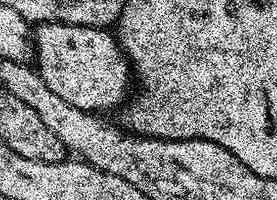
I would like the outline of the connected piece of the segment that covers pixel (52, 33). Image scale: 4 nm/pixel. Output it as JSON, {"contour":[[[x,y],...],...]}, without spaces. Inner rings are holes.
{"contour":[[[56,21],[36,24],[33,29],[33,61],[41,79],[45,79],[46,85],[59,98],[90,113],[115,109],[119,104],[122,106],[128,96],[127,84],[133,81],[131,66],[116,34],[106,28],[94,29]]]}

